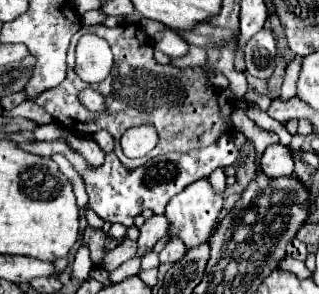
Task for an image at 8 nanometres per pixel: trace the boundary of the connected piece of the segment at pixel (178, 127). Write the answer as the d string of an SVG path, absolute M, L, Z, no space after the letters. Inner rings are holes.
M102 24L98 26L82 26L68 50L68 76L62 82L62 86L56 86L54 90L48 90L46 94L40 94L36 98L36 104L42 106L46 112L52 114L54 120L58 120L64 128L70 132L86 132L94 134L96 130L108 130L116 142L116 156L120 162L128 168L130 160L124 156L120 148L120 138L128 128L142 126L142 124L152 124L158 132L158 144L150 152L150 156L166 154L166 152L188 152L192 148L204 148L214 142L222 134L226 134L232 126L232 120L224 120L220 114L218 106L218 96L216 90L206 82L208 78L204 76L202 68L174 68L174 66L162 66L154 60L154 48L150 44L150 38L142 30L142 26L116 26L116 28L106 28ZM82 34L96 34L104 38L114 52L114 66L112 72L106 80L98 84L98 92L106 96L106 104L110 106L110 114L102 114L102 118L94 118L88 110L82 110L78 106L78 90L84 90L86 84L76 72L74 72L74 48L78 42L78 36Z

